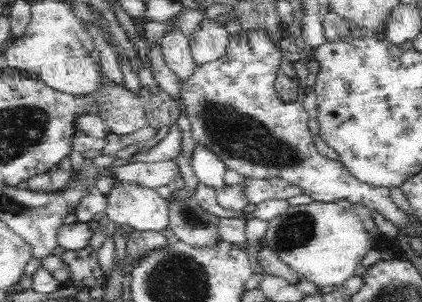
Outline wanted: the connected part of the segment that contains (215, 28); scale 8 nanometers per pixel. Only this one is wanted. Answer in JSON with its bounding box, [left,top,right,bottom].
[189,18,228,63]

